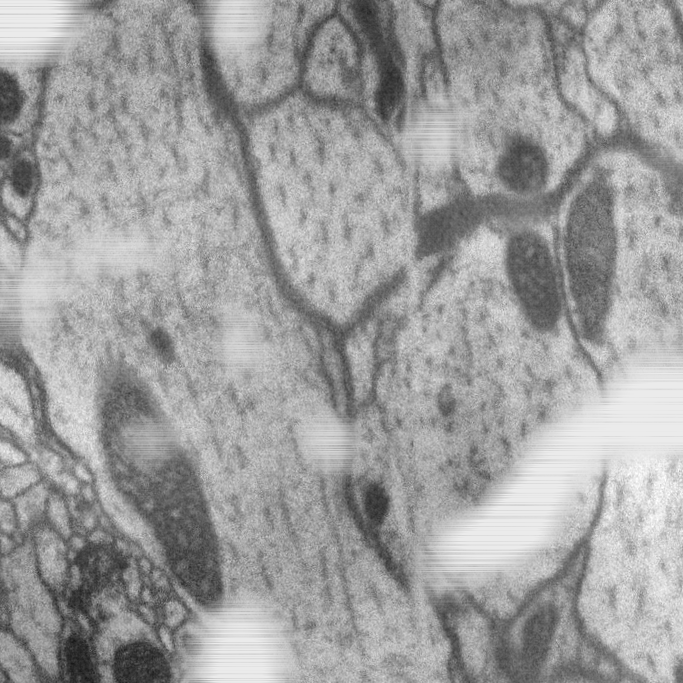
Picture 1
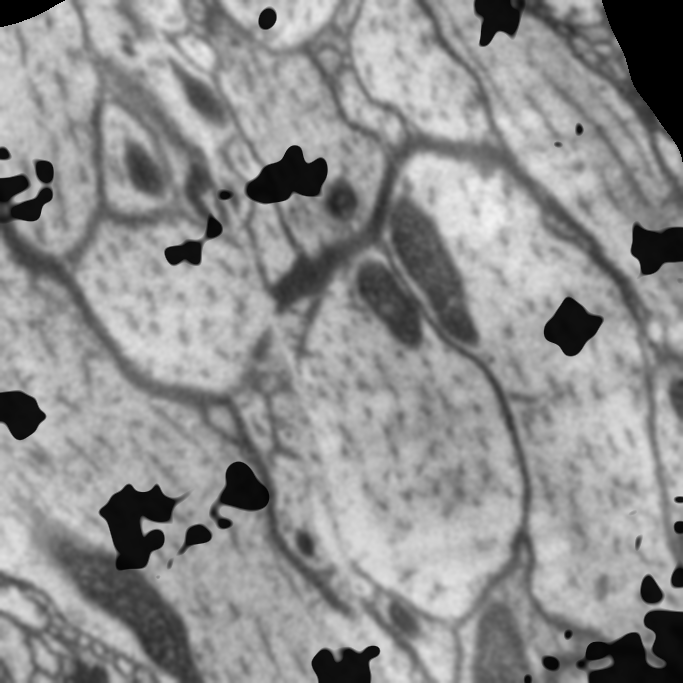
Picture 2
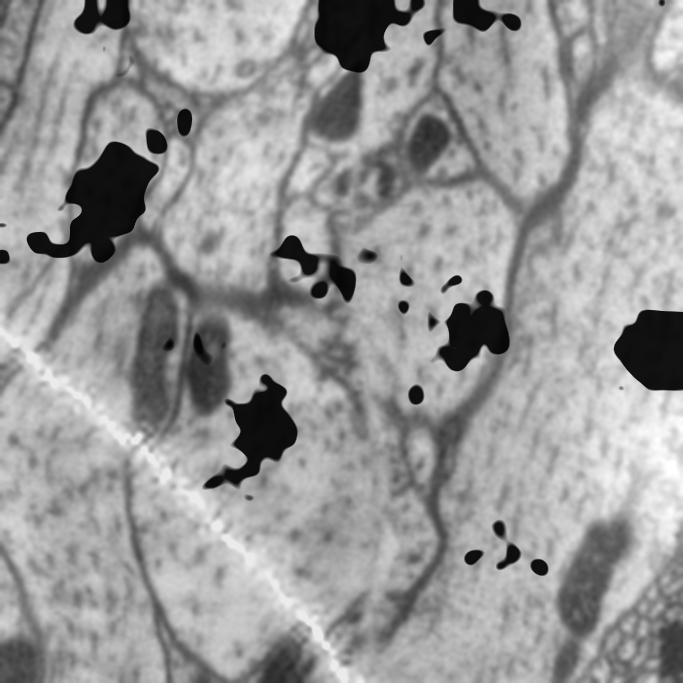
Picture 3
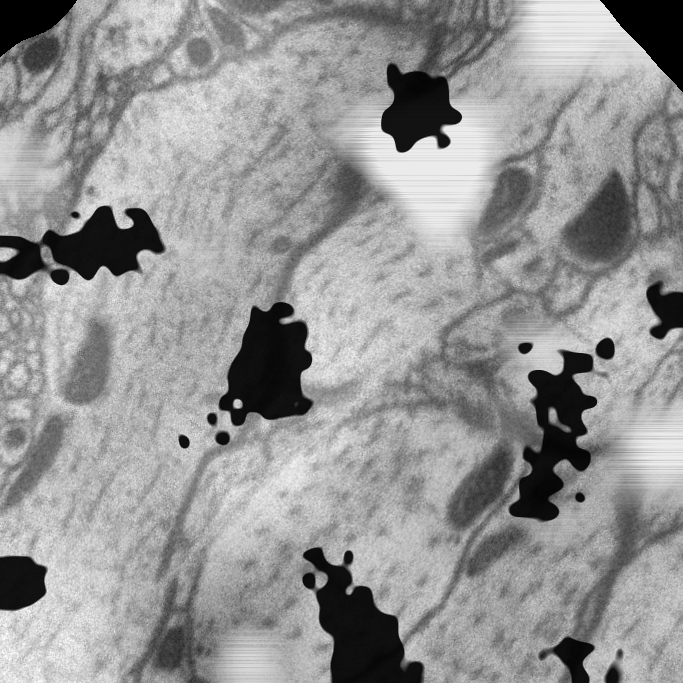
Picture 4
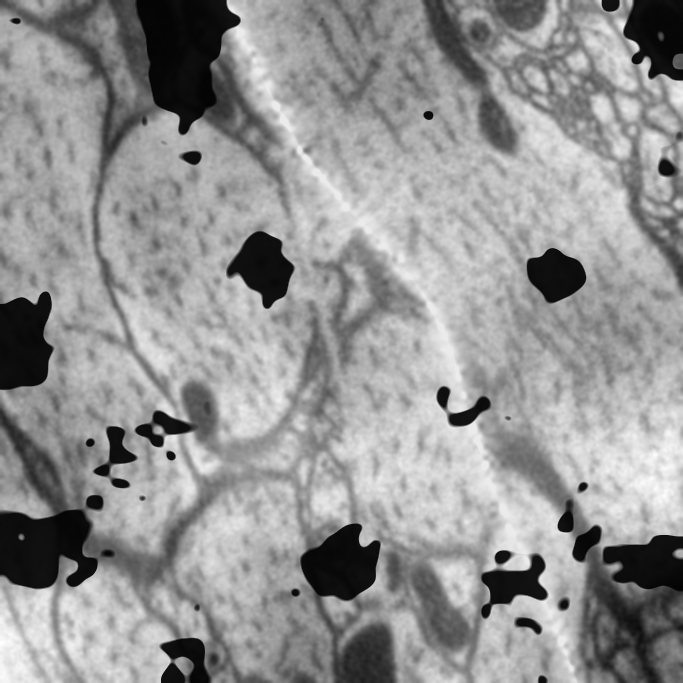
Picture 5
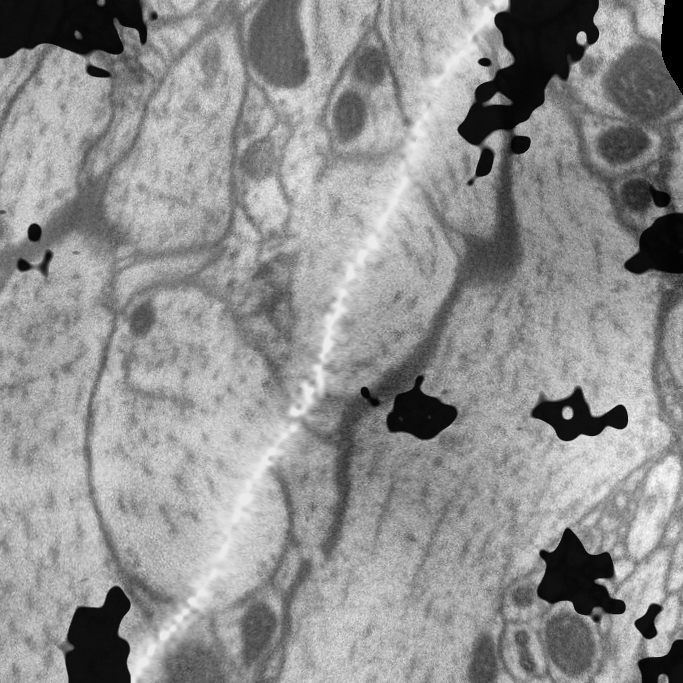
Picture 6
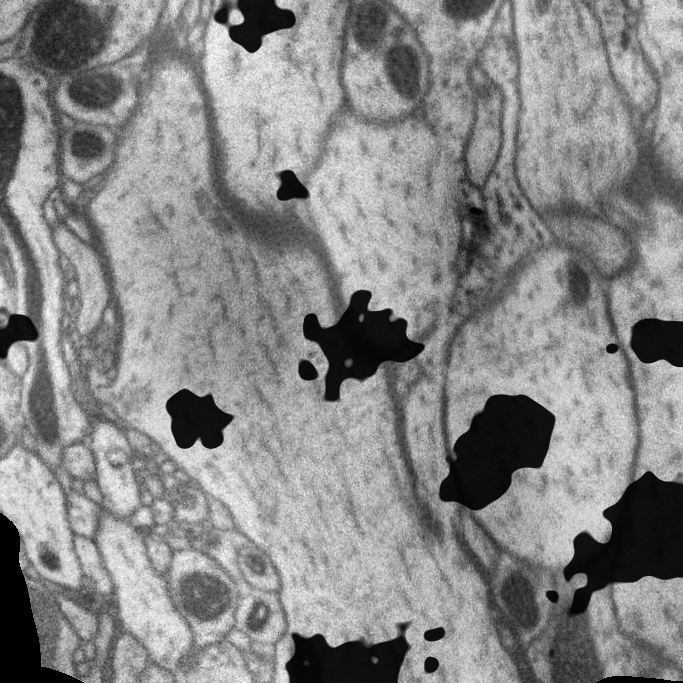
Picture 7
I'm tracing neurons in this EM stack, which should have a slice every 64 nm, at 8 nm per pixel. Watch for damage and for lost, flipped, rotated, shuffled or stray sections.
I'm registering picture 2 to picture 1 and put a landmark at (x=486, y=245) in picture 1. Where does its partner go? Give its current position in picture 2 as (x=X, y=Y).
(x=331, y=280)

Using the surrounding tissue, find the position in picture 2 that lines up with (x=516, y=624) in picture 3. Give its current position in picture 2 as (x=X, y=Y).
(x=237, y=639)

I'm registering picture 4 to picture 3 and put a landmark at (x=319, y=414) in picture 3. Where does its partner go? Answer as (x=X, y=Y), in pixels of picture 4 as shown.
(x=384, y=438)

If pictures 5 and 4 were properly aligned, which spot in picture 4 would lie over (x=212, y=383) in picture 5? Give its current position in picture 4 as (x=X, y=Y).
(x=435, y=508)

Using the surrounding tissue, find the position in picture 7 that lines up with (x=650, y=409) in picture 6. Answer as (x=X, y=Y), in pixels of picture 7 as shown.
(x=124, y=365)

